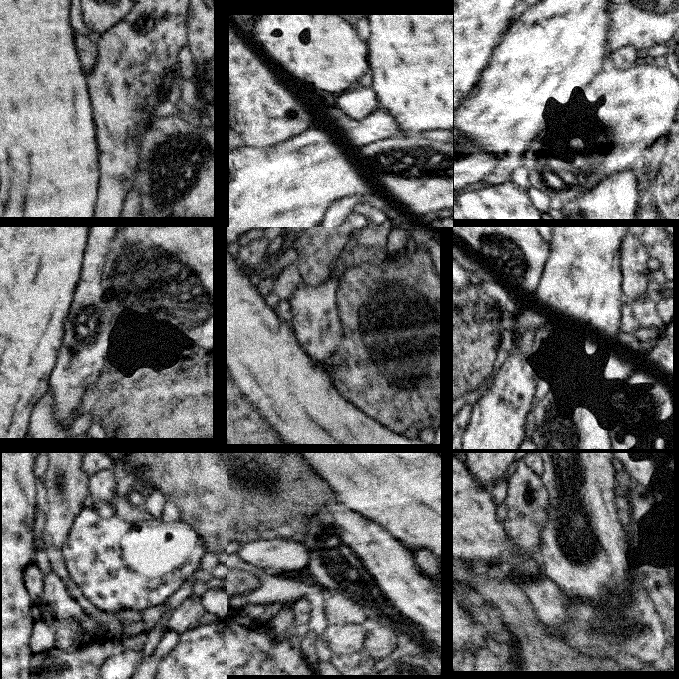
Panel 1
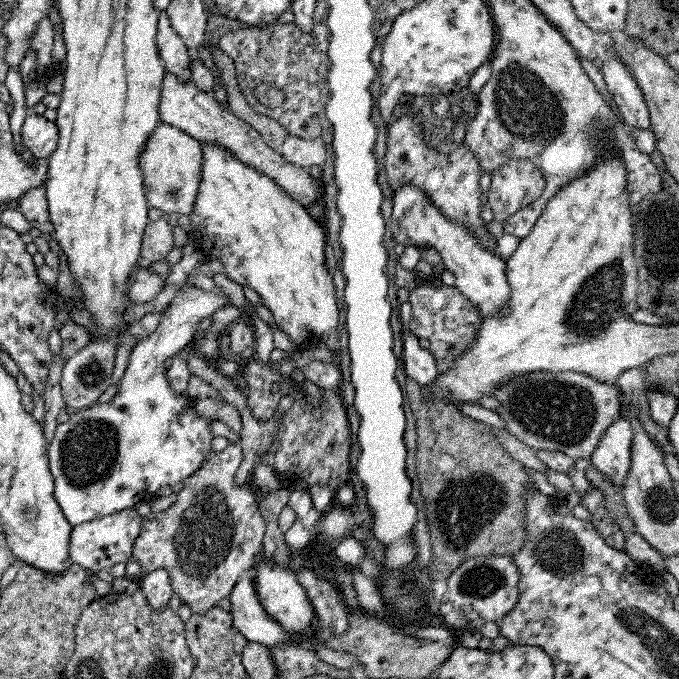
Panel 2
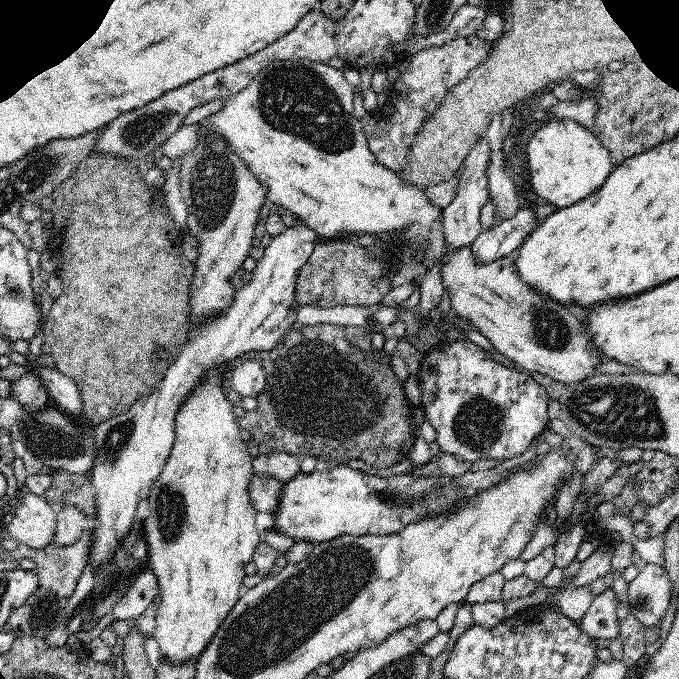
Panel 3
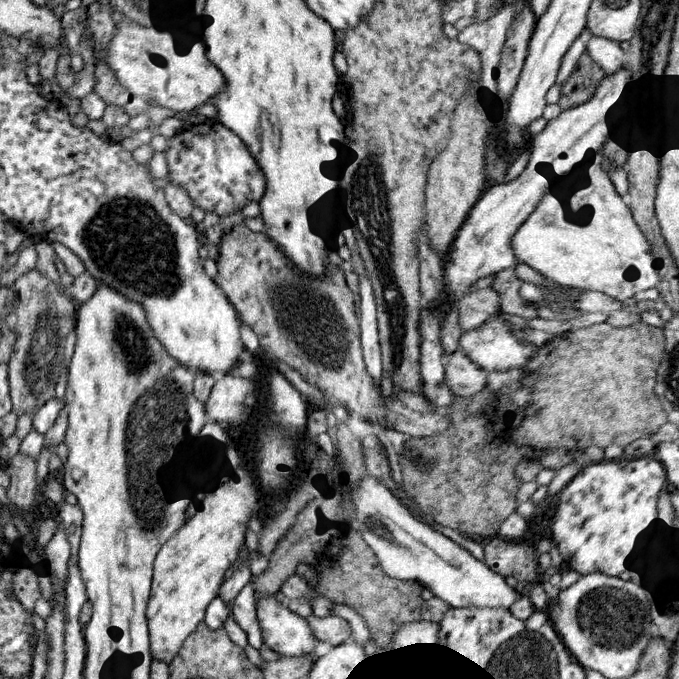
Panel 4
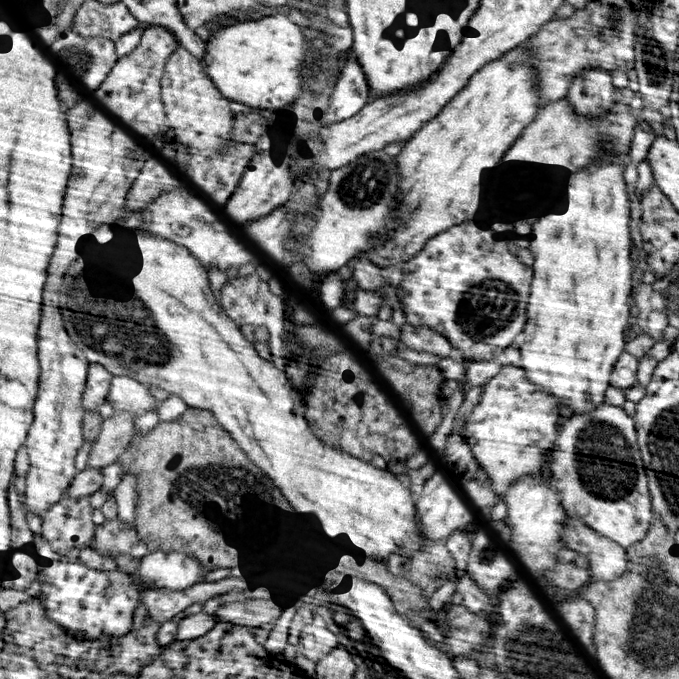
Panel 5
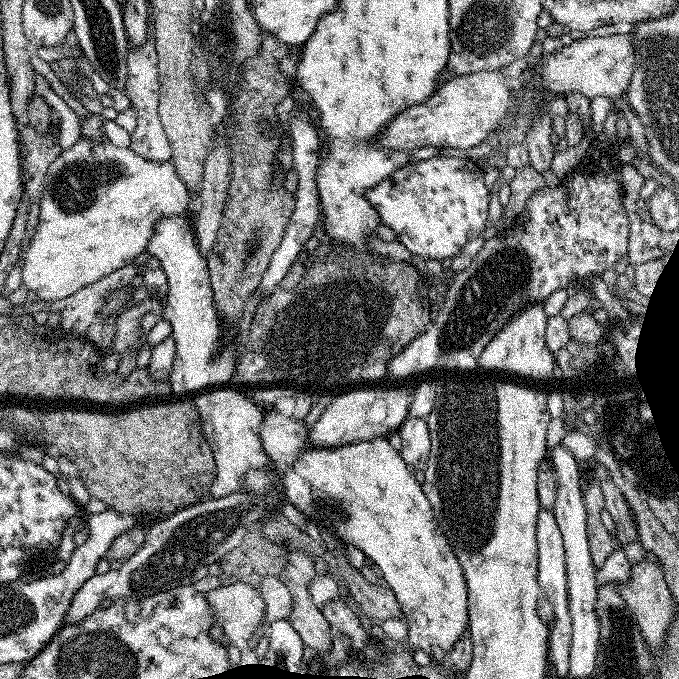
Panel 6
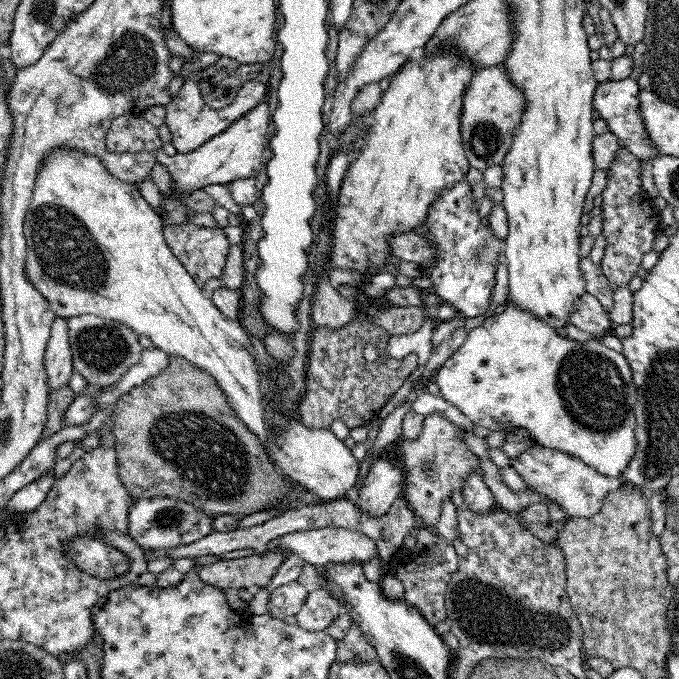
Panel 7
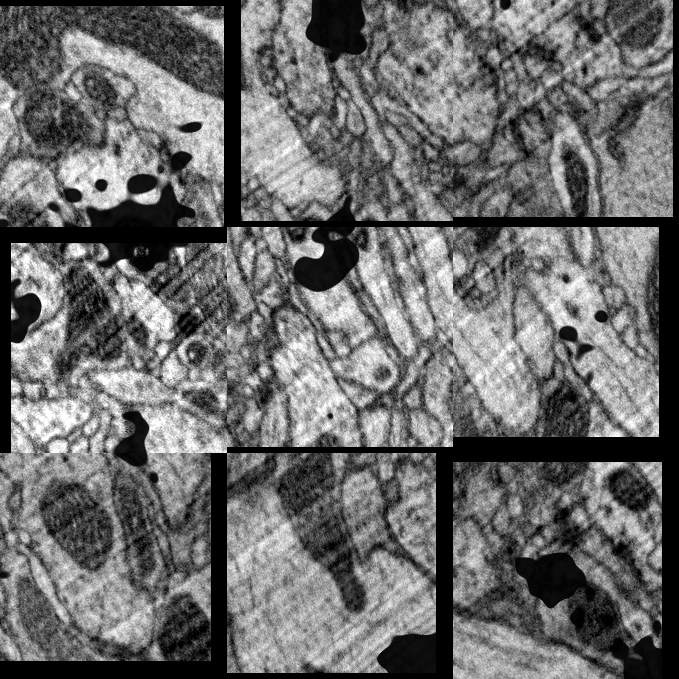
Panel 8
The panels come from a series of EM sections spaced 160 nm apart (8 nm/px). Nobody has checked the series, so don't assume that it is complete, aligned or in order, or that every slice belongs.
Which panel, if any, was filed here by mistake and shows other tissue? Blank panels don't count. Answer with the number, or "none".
8

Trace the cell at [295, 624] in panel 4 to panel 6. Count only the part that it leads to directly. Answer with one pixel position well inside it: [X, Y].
[340, 618]

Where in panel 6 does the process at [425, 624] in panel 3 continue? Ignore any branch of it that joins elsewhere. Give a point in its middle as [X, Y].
[569, 509]

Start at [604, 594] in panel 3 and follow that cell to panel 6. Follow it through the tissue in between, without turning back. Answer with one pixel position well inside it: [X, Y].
[648, 278]

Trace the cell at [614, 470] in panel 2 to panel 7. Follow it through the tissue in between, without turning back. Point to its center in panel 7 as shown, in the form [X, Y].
[57, 358]

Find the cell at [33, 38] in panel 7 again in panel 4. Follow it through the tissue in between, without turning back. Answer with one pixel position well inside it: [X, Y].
[614, 14]

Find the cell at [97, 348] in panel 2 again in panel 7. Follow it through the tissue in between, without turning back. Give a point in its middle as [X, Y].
[589, 315]

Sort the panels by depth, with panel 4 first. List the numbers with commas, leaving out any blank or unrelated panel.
4, 6, 3, 1, 5, 7, 2

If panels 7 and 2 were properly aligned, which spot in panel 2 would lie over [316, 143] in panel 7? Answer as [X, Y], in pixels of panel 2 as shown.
[339, 192]

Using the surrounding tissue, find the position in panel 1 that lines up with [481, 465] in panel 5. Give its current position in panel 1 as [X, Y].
[529, 409]

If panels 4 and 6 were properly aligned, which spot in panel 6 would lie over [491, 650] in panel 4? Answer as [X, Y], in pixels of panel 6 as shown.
[127, 635]

